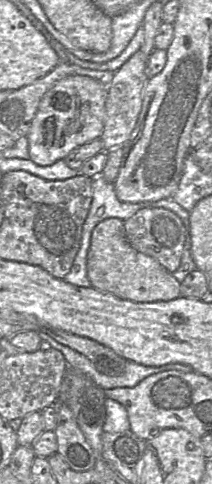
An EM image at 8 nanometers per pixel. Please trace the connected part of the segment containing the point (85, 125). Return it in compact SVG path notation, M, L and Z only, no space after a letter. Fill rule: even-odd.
M70 75L53 84L41 98L26 135L29 157L40 166L50 166L75 148L101 138L105 124L107 86L88 76Z

